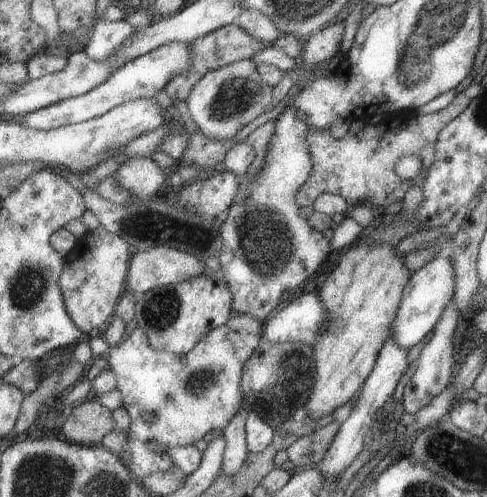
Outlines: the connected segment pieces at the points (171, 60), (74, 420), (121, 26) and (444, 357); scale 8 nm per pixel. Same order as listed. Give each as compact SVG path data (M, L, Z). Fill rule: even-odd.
M175 41L163 43L144 55L138 56L135 60L120 66L107 80L104 80L89 92L75 98L67 98L63 102L49 104L45 108L40 108L33 112L25 113L21 116L18 124L21 124L23 128L33 128L33 130L56 129L59 126L72 125L101 116L108 110L111 110L111 108L125 104L125 102L140 98L153 100L155 94L161 88L163 89L173 76L189 70L189 56L191 56L191 52L189 52L187 45L183 42Z
M97 397L90 401L81 400L77 409L66 418L59 430L68 442L97 445L103 436L113 430L115 422L111 411L102 406Z
M97 19L92 27L93 34L91 34L84 52L95 62L103 62L115 53L118 46L121 46L121 42L125 42L135 29L124 19L117 21Z
M451 300L431 330L431 338L421 349L417 368L409 378L409 382L405 385L402 393L402 406L407 414L415 414L420 408L427 406L439 392L443 392L447 388L449 376L453 370L453 362L455 362L453 360L453 334L455 334L457 315L457 308Z

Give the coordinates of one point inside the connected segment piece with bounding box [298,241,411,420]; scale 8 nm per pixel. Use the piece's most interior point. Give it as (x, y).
(360, 297)

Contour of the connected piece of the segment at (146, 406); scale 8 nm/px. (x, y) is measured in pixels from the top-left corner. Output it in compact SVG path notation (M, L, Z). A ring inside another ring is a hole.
M232 314L225 324L209 330L187 355L151 350L140 328L108 348L104 358L115 374L122 406L131 420L126 434L128 452L133 456L126 467L133 477L140 481L147 474L167 471L173 466L167 455L150 455L149 444L165 448L187 446L202 439L209 430L222 431L227 426L243 404L240 376L244 362L263 337L262 327L263 323L255 317ZM143 413L153 415L153 421L145 421Z

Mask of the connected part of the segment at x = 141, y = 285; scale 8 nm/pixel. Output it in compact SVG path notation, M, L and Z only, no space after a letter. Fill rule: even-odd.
M155 246L144 251L134 251L126 271L125 287L134 293L143 293L153 287L177 284L185 282L187 278L201 276L205 269L206 266L201 260L197 260L195 256L191 256L187 252L167 246Z

